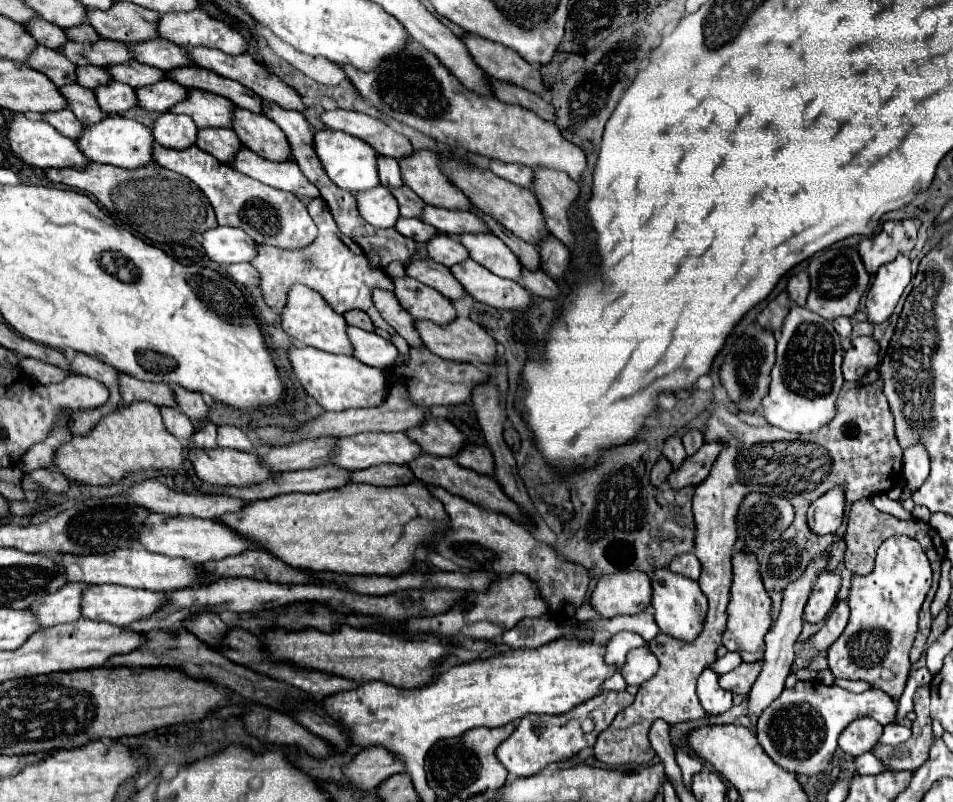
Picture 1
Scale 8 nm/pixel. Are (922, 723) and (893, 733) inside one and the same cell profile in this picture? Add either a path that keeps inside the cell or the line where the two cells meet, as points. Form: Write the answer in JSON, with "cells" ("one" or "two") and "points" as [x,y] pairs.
{"cells":"two","points":[[880,744],[898,745],[906,742],[906,740],[910,739],[911,728]]}

